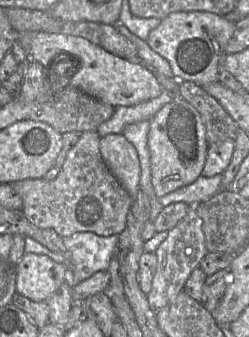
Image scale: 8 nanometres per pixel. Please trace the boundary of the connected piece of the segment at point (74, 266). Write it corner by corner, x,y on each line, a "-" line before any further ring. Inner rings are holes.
92,232
74,233
62,238
69,252
67,260
30,237
25,237
24,240
25,253
47,255
66,267
66,283
71,288
96,272
107,271
118,244
117,235
104,237

